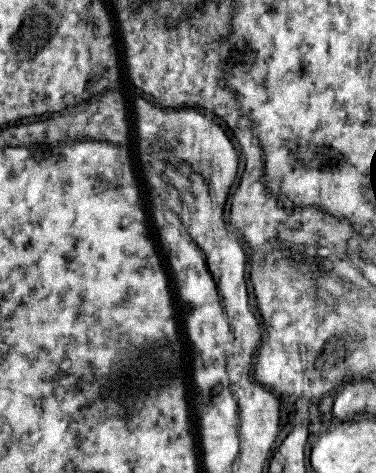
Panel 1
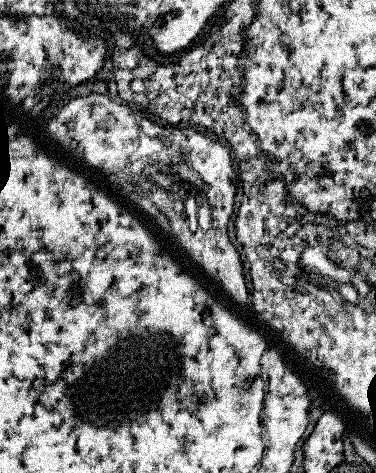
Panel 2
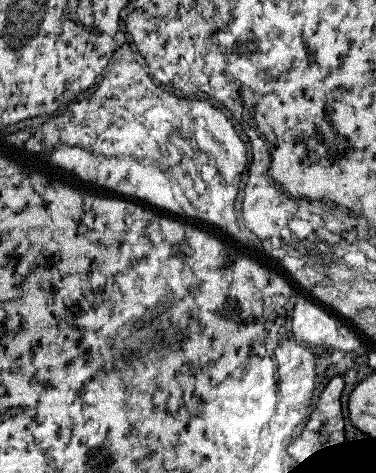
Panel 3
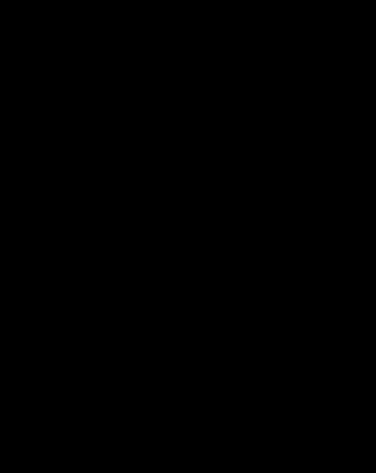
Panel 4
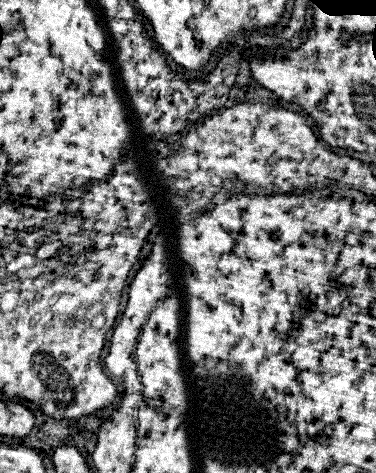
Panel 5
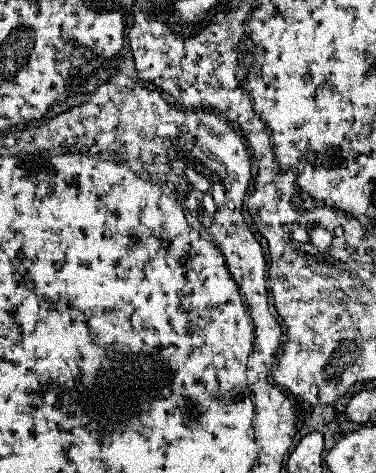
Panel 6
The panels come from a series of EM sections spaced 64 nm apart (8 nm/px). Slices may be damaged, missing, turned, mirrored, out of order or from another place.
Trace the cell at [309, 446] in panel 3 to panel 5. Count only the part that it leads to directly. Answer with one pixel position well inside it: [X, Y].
[71, 472]

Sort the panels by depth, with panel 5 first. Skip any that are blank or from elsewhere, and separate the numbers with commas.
5, 2, 6, 1, 3

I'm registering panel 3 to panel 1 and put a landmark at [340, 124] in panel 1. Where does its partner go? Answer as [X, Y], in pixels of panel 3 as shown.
[346, 110]

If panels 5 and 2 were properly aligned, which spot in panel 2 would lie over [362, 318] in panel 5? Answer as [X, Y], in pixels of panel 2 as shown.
[0, 274]

